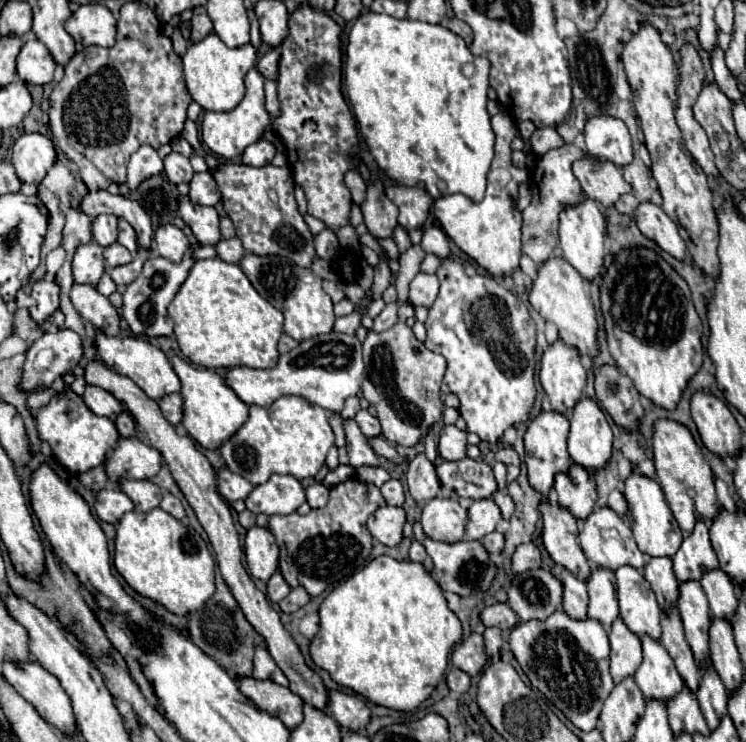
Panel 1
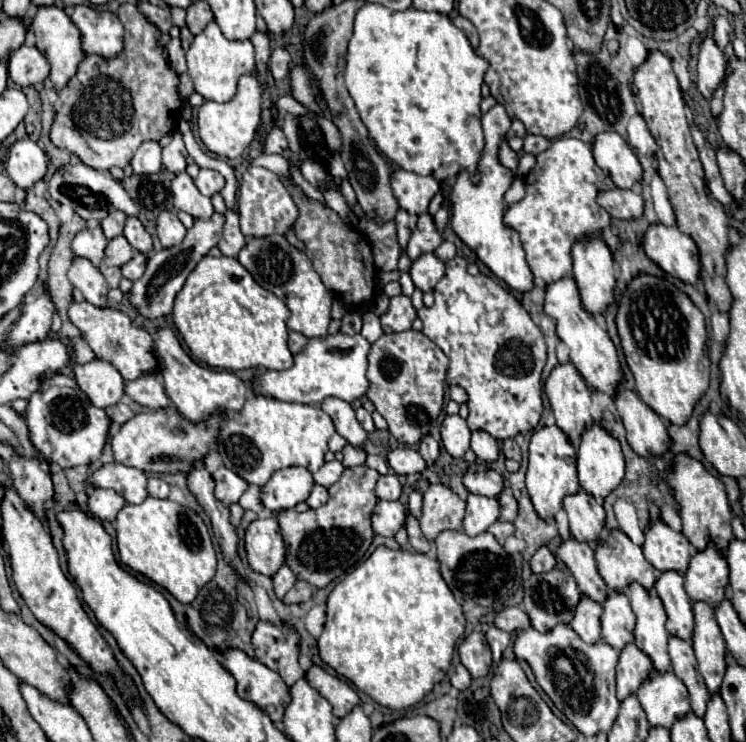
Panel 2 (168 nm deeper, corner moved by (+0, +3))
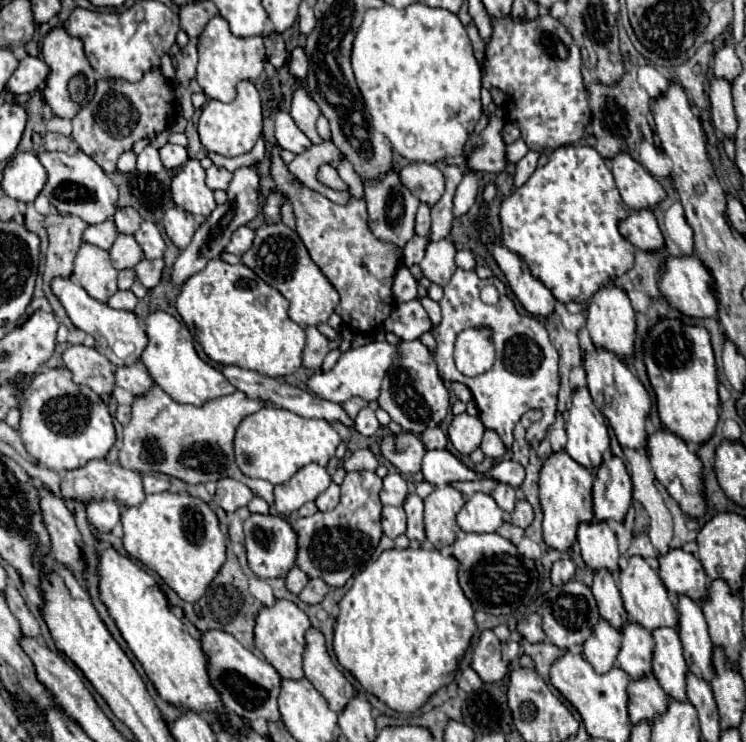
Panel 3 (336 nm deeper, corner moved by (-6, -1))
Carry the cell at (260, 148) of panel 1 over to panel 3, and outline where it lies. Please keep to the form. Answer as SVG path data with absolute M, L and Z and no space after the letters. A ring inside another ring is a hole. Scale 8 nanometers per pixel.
M278 110L274 122L276 122L276 142L280 144L280 148L300 154L312 146L310 138L298 130L298 126L294 124L294 120L286 110Z

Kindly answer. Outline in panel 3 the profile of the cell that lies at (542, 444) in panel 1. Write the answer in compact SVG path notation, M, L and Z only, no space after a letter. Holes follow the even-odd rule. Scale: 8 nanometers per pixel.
M564 450L552 452L540 470L540 504L544 512L544 542L560 552L568 550L576 540L576 526L590 522L592 514L592 472L572 460Z

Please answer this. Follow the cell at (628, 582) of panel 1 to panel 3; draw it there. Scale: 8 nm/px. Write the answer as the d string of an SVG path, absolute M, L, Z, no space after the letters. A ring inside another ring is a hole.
M656 628L654 636L654 656L652 672L656 674L660 686L672 698L686 698L686 672L688 666L682 656L680 638L674 628Z

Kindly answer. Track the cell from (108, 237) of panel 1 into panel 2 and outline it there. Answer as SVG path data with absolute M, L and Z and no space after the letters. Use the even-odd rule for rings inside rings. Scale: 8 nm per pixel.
M114 210L114 212L110 212L110 214L100 222L100 226L102 226L102 230L104 230L104 234L106 234L108 240L114 238L114 236L118 236L118 234L122 234L126 218L128 218L126 214L122 214L120 210Z

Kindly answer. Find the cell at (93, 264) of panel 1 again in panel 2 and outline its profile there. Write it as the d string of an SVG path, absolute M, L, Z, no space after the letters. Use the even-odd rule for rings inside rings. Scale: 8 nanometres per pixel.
M96 226L92 230L90 228L80 230L72 240L72 250L76 256L84 256L96 266L100 266L104 260L106 244L108 244L108 238L102 234L102 228Z

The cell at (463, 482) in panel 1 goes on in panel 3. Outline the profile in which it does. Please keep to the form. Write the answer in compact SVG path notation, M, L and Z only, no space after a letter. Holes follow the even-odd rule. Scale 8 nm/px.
M498 482L496 488L492 490L492 498L496 500L496 504L504 510L504 512L512 512L514 504L516 504L516 490L510 484L502 484Z

